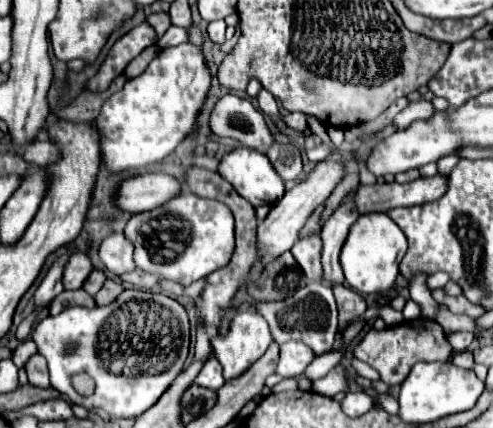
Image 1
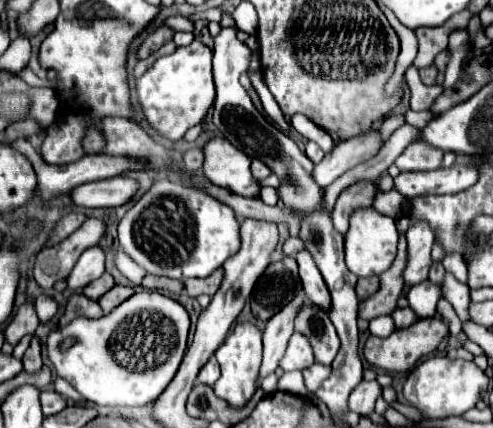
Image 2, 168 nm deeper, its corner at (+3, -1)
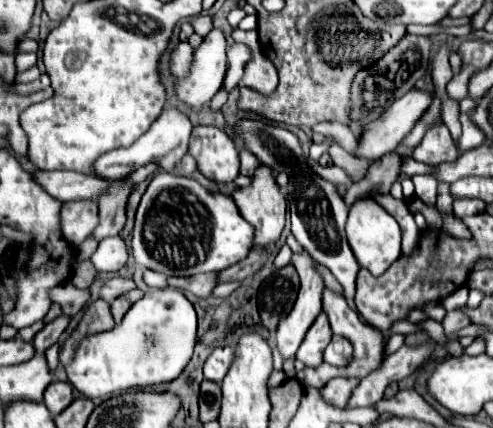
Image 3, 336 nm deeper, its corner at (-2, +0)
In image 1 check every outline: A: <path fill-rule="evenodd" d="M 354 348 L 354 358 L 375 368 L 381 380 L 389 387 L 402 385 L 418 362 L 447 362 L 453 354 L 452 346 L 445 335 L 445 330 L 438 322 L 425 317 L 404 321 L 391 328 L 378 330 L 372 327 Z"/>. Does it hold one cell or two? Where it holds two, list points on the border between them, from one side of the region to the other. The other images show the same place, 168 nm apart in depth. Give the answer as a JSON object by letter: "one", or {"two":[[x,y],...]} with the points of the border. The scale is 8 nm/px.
{"A":"one"}

